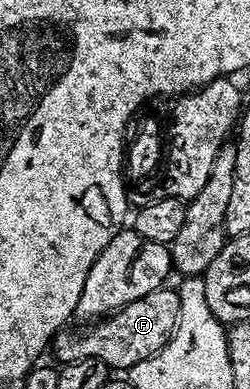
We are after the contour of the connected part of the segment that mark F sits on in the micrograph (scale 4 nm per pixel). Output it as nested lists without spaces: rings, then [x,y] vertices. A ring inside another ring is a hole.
[[[163,287],[156,291],[148,291],[140,299],[125,305],[116,313],[111,313],[85,327],[78,327],[75,333],[59,331],[52,342],[53,360],[62,365],[71,365],[80,359],[100,359],[107,370],[130,370],[136,363],[154,357],[170,341],[174,334],[176,319],[180,315],[180,295],[177,288]]]

